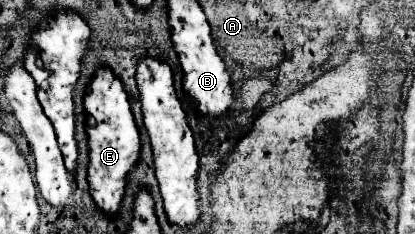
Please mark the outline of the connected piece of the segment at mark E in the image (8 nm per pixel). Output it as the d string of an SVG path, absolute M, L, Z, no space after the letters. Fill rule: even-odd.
M100 66L94 78L84 88L84 110L86 110L86 136L88 136L88 186L94 202L108 214L116 216L128 172L138 164L140 156L140 136L130 110L128 94L122 82L114 76L108 66ZM122 122L128 122L122 128Z

